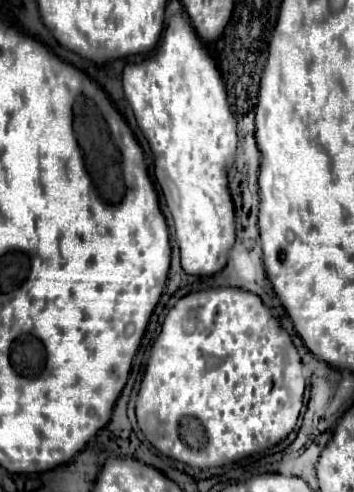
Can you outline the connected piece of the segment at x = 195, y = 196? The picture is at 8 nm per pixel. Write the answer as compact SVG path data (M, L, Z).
M173 16L155 54L123 70L123 90L137 124L155 154L155 178L163 190L175 222L175 238L181 250L181 268L193 276L213 276L223 270L227 252L235 244L235 210L227 186L227 170L237 148L237 128L229 110L225 86L215 60L203 48L185 16Z

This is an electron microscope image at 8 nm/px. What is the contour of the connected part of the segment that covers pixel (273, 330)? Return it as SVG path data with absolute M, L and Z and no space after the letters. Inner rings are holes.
M209 288L209 290L201 290L201 292L193 292L185 298L181 298L165 316L163 322L163 330L159 334L159 338L155 340L153 348L151 348L151 356L147 362L147 370L141 382L141 390L139 390L139 398L137 398L137 420L139 420L139 428L143 430L145 438L165 456L179 460L183 464L189 464L193 468L211 468L211 466L225 466L237 460L243 460L251 454L259 454L271 446L275 446L277 442L281 442L283 438L287 438L299 418L301 406L303 406L303 392L305 392L305 378L303 378L303 370L301 370L301 358L297 354L297 348L293 346L289 334L281 328L281 324L273 318L273 314L269 312L269 308L261 302L261 298L253 292L241 290L241 288ZM141 400L143 400L143 410L149 412L147 418L141 418Z

